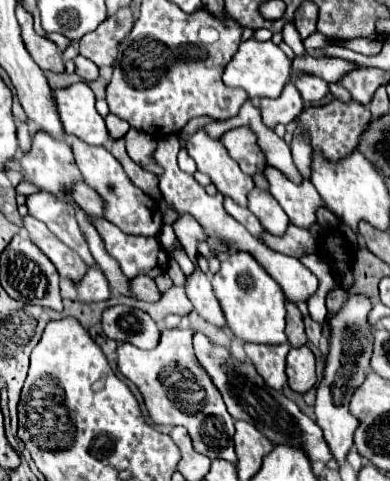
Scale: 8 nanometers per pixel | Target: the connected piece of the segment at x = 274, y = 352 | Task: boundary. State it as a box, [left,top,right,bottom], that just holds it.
[244,343,290,391]

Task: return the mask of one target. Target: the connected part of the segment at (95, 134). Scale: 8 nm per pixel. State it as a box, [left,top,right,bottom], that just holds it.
[52,83,108,145]

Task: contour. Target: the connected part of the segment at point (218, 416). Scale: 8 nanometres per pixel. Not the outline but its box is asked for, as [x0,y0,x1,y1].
[118,329,236,465]

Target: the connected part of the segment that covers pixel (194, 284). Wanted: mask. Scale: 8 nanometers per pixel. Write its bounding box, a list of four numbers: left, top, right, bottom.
[186,271,226,329]

